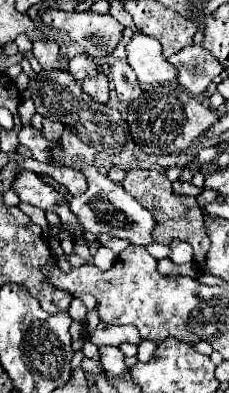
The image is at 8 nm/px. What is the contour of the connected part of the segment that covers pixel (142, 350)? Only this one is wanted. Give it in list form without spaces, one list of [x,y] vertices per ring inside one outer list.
[[[143,340],[141,344],[139,344],[139,354],[136,355],[137,360],[139,362],[147,362],[147,360],[151,360],[153,356],[155,356],[155,342],[151,342],[151,340]]]

